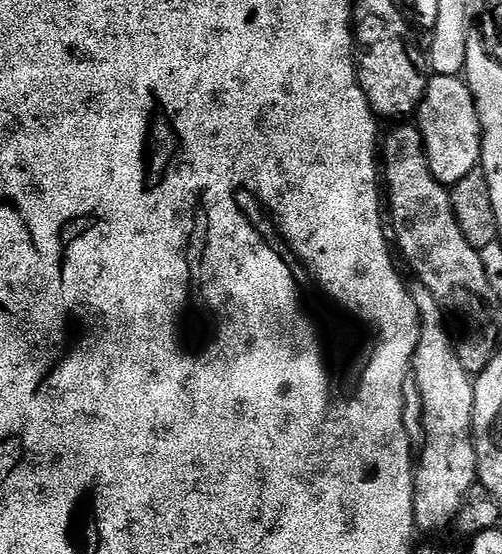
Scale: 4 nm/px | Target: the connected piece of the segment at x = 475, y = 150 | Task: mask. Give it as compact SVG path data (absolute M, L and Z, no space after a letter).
M432 75L427 82L423 100L419 103L417 127L427 151L429 170L437 182L453 186L465 174L480 167L483 155L483 127L475 105L475 95L459 76Z

